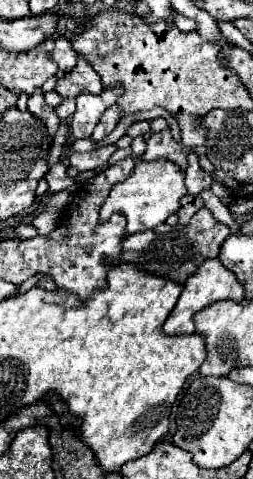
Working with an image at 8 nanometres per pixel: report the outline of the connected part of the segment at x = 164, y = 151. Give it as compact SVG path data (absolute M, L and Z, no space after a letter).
M162 130L158 134L152 134L152 138L146 144L146 152L142 156L144 160L158 160L158 158L166 158L174 164L180 166L180 172L186 170L186 154L184 150L174 142L174 138L170 136L170 130Z

